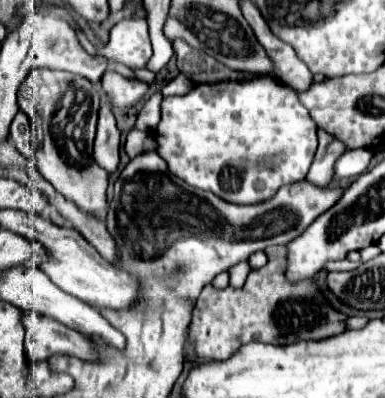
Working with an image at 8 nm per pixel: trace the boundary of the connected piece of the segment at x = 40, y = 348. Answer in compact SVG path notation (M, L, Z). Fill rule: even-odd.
M34 310L22 312L22 324L26 330L26 354L30 362L46 360L52 354L68 354L82 360L96 360L96 348L86 336L50 320Z

